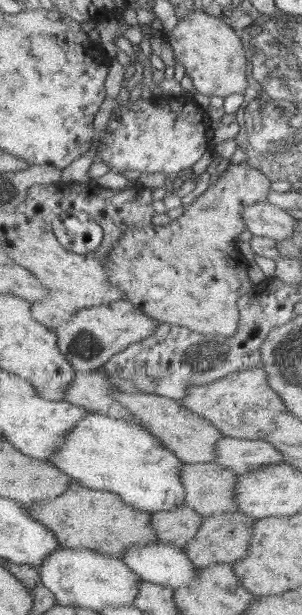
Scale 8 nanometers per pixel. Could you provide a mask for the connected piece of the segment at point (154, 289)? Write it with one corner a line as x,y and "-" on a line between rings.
223,164
215,169
210,186
169,227
134,227
125,231
108,255
106,270
110,283
124,293
125,299
159,323
182,324
191,332
202,333
213,340
224,340
238,330
239,298
255,287
249,281
249,261
237,247
239,235
246,230
242,219
245,207
266,201
272,180
261,171
244,164

